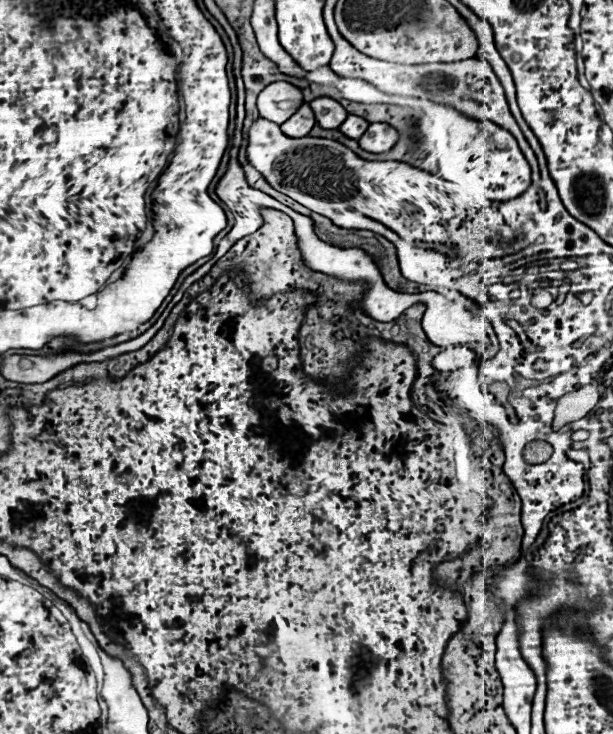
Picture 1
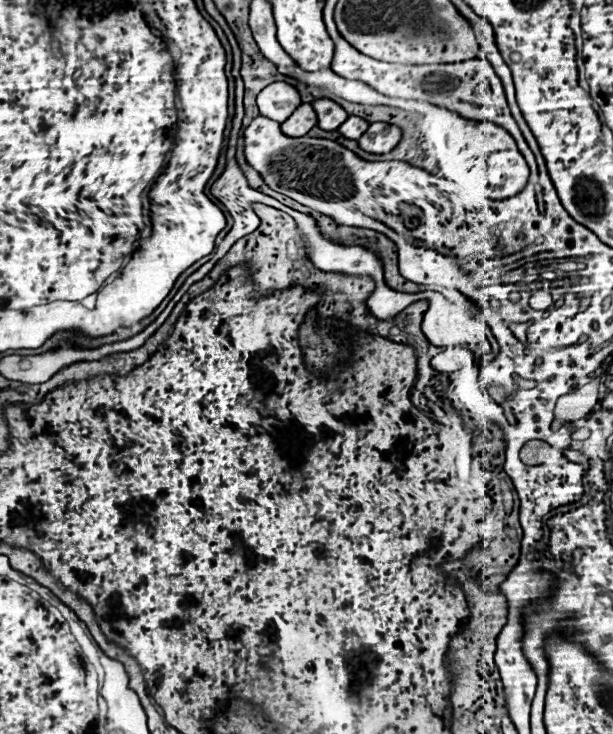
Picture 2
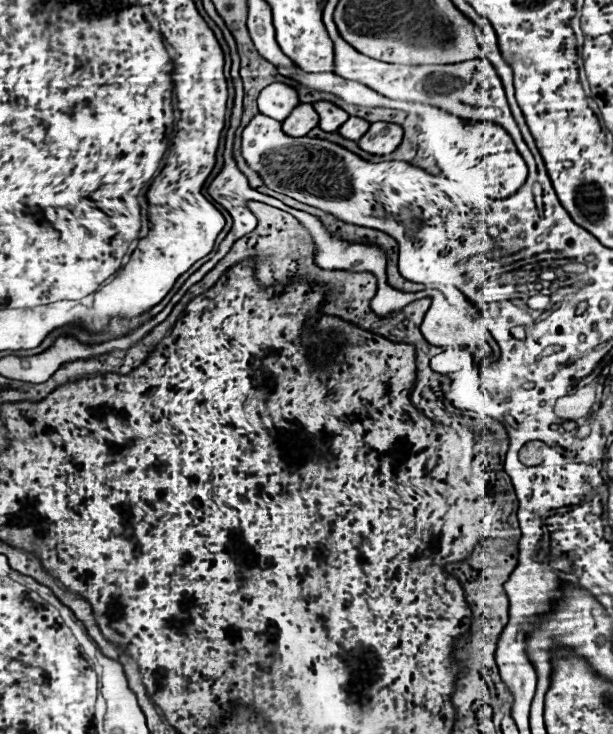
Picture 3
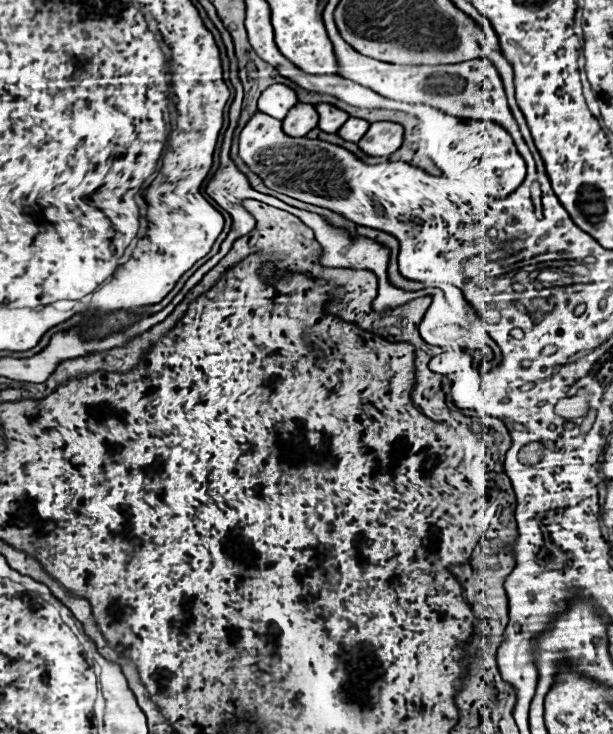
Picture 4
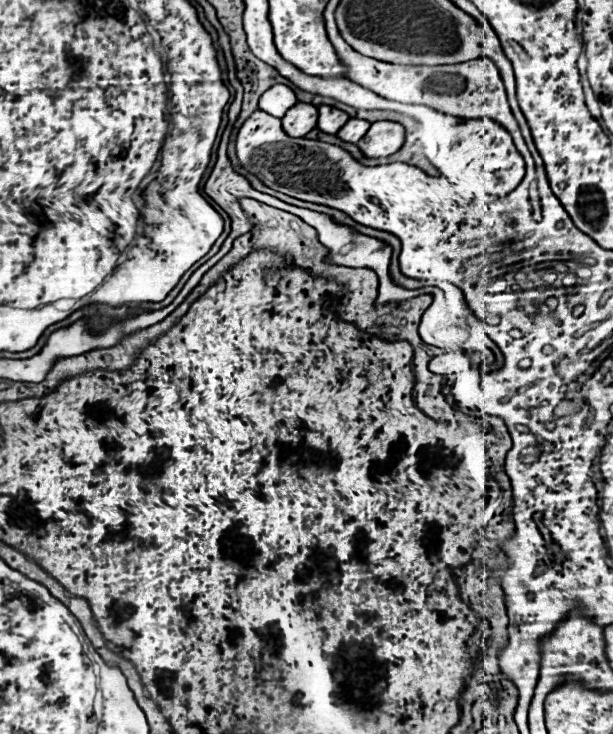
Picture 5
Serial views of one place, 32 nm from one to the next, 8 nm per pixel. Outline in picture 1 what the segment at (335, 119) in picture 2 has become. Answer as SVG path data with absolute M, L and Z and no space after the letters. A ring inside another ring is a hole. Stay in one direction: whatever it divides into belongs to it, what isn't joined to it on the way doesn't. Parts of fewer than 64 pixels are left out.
M316 98L312 102L308 102L314 116L316 116L316 122L318 126L326 128L326 130L336 130L346 118L348 118L348 112L342 108L342 104L338 104L336 100L332 98Z

